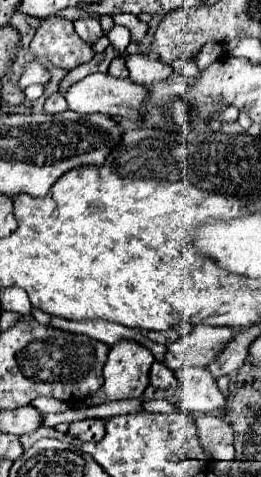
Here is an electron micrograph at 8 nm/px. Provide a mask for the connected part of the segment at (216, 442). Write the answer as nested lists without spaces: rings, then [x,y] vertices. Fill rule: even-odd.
[[[200,415],[194,419],[198,427],[198,437],[204,449],[212,453],[216,461],[234,459],[234,439],[232,427],[216,415]]]

